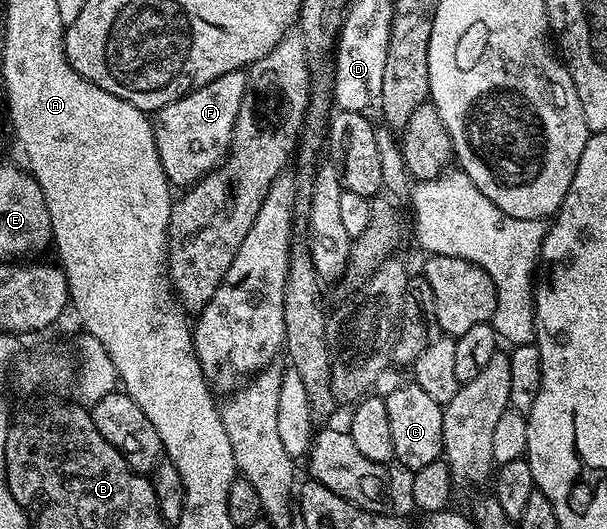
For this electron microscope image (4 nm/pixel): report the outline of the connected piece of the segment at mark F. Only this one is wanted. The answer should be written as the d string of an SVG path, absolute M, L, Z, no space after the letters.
M245 71L229 72L199 88L193 88L187 96L158 109L153 117L154 141L164 166L164 174L175 189L185 190L199 184L226 159L234 137L238 111L248 91Z

